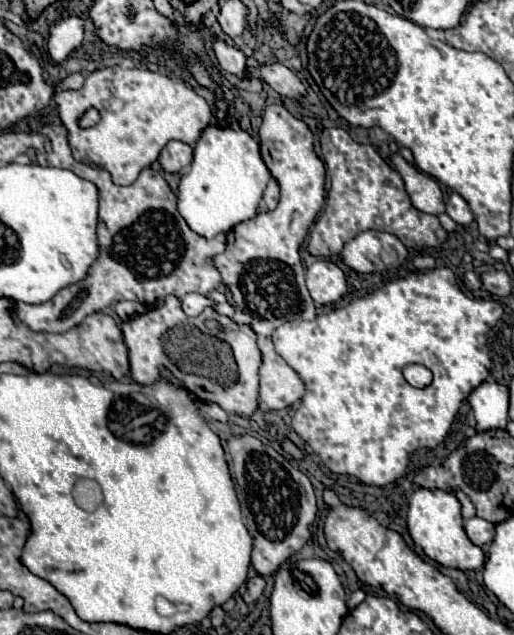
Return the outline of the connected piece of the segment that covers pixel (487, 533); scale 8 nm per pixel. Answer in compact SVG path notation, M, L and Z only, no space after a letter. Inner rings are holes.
M472 517L472 519L466 519L464 521L464 529L466 529L466 535L468 539L474 543L474 545L486 545L494 539L494 525L480 519L480 517Z

